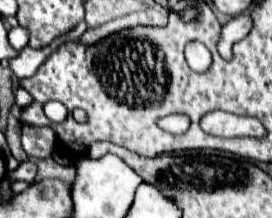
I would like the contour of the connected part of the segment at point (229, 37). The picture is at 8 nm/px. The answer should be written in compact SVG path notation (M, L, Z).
M237 16L233 20L229 20L223 30L221 30L221 38L217 42L217 50L221 54L231 54L231 46L239 40L243 40L247 36L247 32L251 30L251 18L249 16Z

